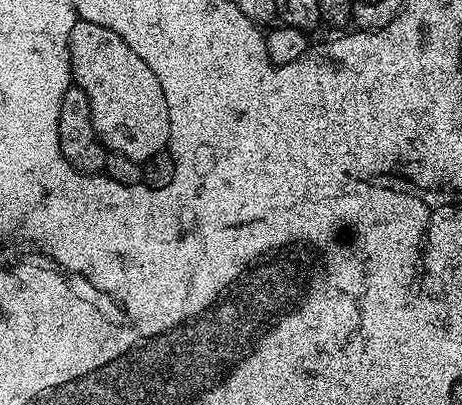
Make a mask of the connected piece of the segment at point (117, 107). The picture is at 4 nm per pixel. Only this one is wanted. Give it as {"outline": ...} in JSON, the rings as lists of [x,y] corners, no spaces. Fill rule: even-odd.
{"outline":[[[81,20],[73,25],[70,32],[68,52],[75,85],[80,86],[82,92],[86,92],[86,100],[90,100],[92,123],[105,147],[113,154],[121,154],[141,164],[150,156],[161,153],[168,145],[170,116],[162,84],[158,84],[158,76],[150,72],[150,68],[142,61],[142,56],[138,56],[138,52],[134,52],[130,45],[122,40],[122,36],[118,36],[110,28]]]}

